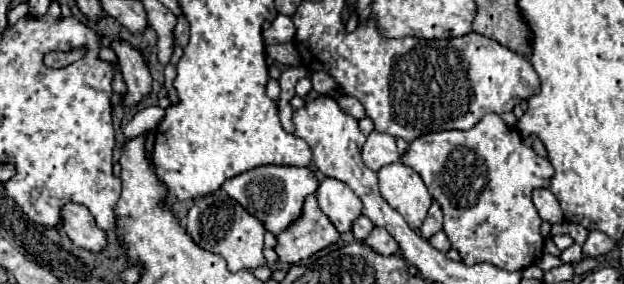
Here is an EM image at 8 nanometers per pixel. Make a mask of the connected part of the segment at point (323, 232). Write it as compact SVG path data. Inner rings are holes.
M311 194L305 198L303 216L277 236L275 250L281 262L299 264L301 260L331 246L337 240L339 240L337 228L321 212L315 194Z

